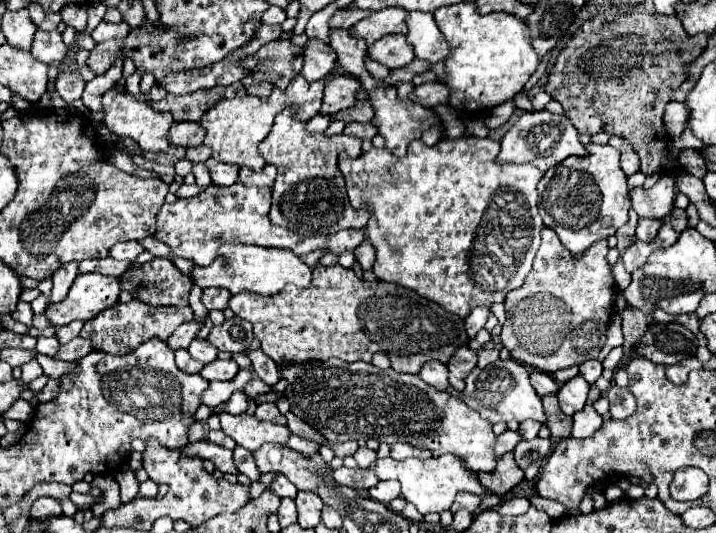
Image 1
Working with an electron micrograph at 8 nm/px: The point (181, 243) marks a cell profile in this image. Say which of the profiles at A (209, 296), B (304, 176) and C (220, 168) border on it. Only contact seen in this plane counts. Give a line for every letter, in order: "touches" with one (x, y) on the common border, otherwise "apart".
A: apart
B: touches (295, 230)
C: touches (224, 186)

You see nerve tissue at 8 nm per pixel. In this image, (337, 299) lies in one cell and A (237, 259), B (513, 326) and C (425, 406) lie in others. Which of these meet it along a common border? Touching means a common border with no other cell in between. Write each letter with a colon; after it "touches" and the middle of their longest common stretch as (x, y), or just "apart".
A: touches (281, 290)
B: apart
C: touches (325, 360)

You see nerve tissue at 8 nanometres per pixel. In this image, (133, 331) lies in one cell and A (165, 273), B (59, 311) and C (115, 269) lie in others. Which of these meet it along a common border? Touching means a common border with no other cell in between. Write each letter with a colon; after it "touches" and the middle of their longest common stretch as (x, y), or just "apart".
A: touches (159, 305)
B: touches (102, 311)
C: apart

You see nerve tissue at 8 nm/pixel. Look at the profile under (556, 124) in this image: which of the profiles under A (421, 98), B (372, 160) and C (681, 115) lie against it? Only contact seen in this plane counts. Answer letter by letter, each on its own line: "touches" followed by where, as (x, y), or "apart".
A: apart
B: touches (516, 162)
C: apart

